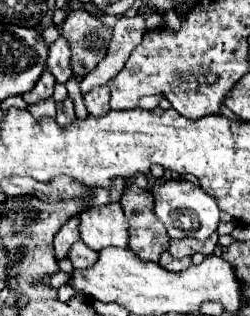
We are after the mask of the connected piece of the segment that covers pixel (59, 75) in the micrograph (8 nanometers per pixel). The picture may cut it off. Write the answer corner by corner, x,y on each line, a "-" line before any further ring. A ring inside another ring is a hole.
59,36
49,46
49,58
47,58
47,70
55,76
55,80
59,84
67,84
67,80
73,78
73,70
71,70
69,60
71,60
71,54
69,54
67,40
63,36

